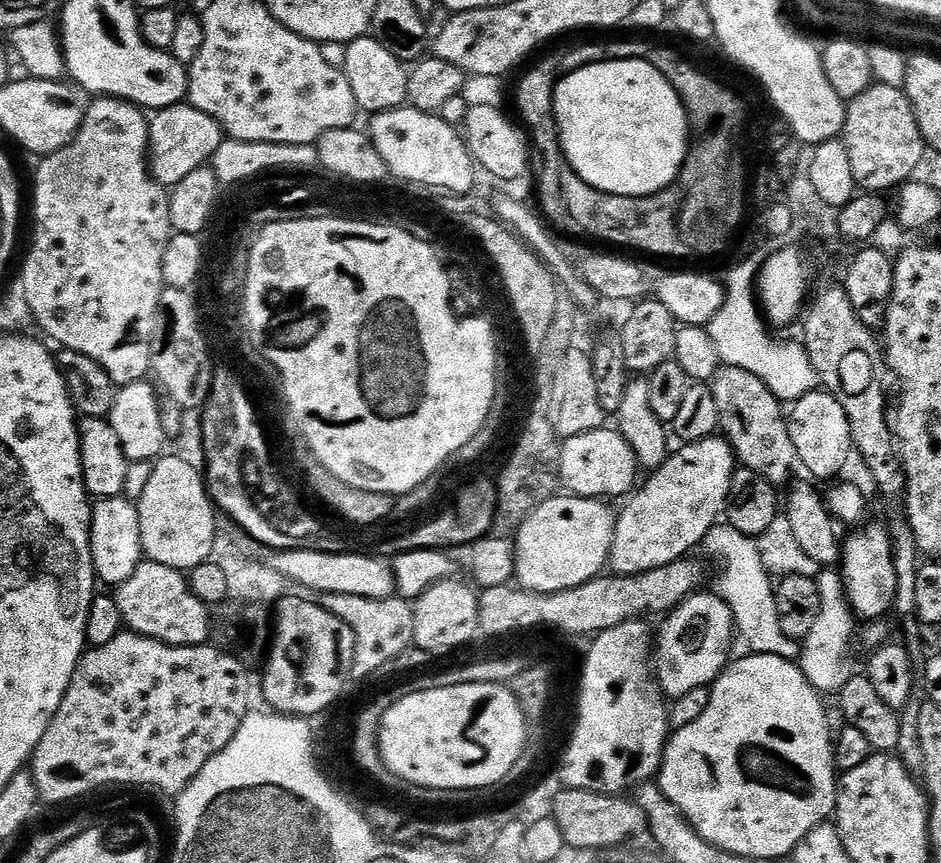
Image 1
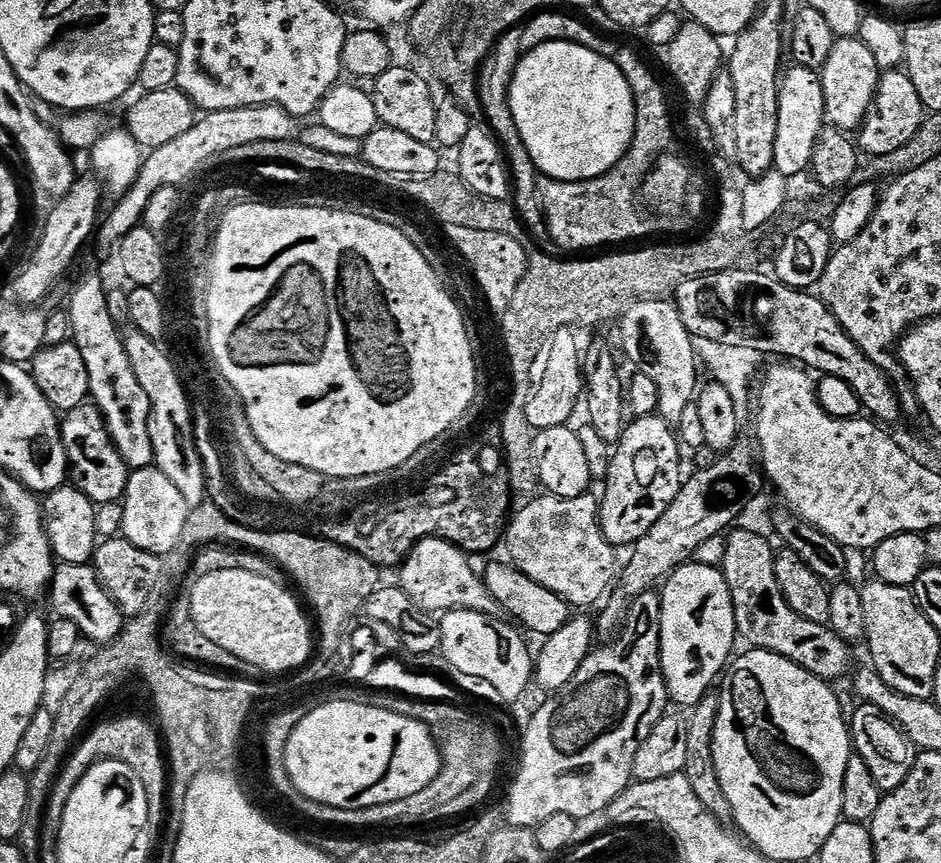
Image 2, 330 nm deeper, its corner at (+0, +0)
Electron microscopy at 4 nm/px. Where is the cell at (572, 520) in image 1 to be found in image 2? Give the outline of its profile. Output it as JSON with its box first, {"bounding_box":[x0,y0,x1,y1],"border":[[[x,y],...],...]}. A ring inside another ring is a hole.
{"bounding_box":[599,414,682,546],"border":[[[659,414],[633,419],[625,427],[620,443],[615,445],[612,454],[608,479],[603,485],[603,488],[605,487],[604,496],[599,497],[600,525],[604,531],[604,537],[611,544],[614,546],[621,546],[620,544],[635,546],[646,534],[646,530],[650,530],[650,526],[654,526],[654,522],[658,522],[658,518],[662,518],[662,514],[666,514],[670,502],[674,502],[674,498],[680,493],[682,483],[680,451],[682,451],[682,445],[673,425],[666,423]]]}

